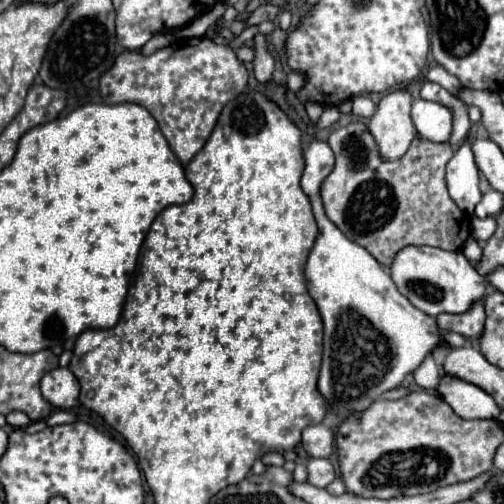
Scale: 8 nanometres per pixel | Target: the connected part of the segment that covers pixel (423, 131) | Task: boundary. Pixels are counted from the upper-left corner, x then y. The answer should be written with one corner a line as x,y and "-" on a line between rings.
416,99
412,103
412,121
420,137
436,143
446,143
452,131
452,109
426,99

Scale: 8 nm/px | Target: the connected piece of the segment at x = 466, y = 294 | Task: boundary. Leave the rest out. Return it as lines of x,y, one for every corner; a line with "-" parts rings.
404,247
390,265
390,277
398,291
420,311
428,315
464,313
486,293
486,277
478,275
462,251
444,251
438,247

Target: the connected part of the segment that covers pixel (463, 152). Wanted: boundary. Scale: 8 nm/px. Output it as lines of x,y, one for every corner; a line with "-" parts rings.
472,127
468,139
464,139
460,149
446,165
448,193
454,199
454,203
466,213
472,213
482,197
478,189
478,167
474,163
474,155
470,149
470,139
474,135
476,135
476,127

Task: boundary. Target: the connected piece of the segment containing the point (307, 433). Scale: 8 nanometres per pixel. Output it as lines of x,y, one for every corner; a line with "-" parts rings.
310,425
302,431
302,447
310,457
330,457
334,449
334,433
326,425

